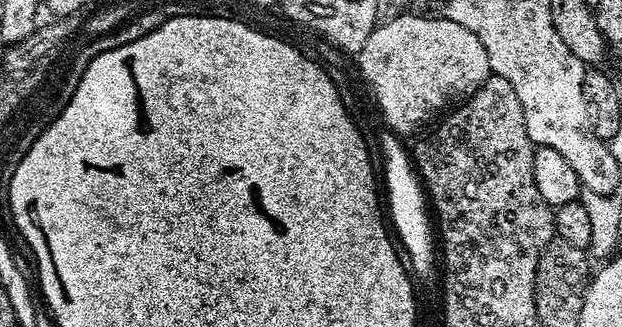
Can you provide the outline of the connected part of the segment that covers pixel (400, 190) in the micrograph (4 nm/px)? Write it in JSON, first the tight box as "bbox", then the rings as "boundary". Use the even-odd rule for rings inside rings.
{"bbox":[374,129,436,291],"boundary":[[[388,129],[380,137],[374,152],[382,153],[382,161],[388,159],[388,199],[390,199],[390,211],[388,217],[384,217],[384,223],[390,229],[386,231],[386,243],[390,244],[390,251],[398,253],[402,247],[406,247],[408,255],[406,259],[414,261],[416,269],[424,275],[424,281],[429,291],[436,287],[436,235],[432,230],[432,215],[428,210],[428,200],[425,190],[420,182],[420,176],[412,162],[411,152],[405,147],[399,136],[388,137]]]}

